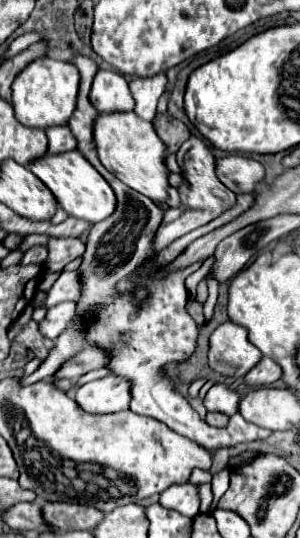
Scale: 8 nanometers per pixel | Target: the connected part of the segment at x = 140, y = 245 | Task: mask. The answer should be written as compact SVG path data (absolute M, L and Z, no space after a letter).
M85 56L75 58L75 66L81 70L81 86L79 86L79 98L77 98L77 110L73 112L73 118L69 122L69 128L73 136L79 140L79 152L85 154L85 158L107 178L107 182L117 192L117 210L103 222L97 222L89 230L89 242L83 256L83 264L79 268L81 272L81 284L85 286L85 298L77 304L77 314L93 312L97 314L97 326L93 326L93 334L89 334L89 342L101 344L101 346L115 346L115 358L113 364L109 364L111 372L123 378L129 378L133 382L133 400L131 410L141 416L155 418L163 424L167 424L171 430L175 430L181 436L187 436L189 440L205 446L207 450L217 450L221 446L235 446L239 442L247 440L259 440L267 438L271 432L247 422L241 414L233 414L229 424L225 428L211 428L207 422L199 418L199 414L191 408L191 404L175 392L171 380L167 380L161 372L161 366L165 362L179 362L187 360L191 352L195 350L197 342L197 324L193 318L185 312L185 304L189 300L189 292L185 288L185 278L195 272L199 264L193 264L181 272L173 272L159 278L159 268L153 270L153 274L141 278L137 284L147 284L147 300L145 302L133 302L131 294L119 296L113 290L113 284L117 284L121 278L129 276L141 262L147 262L153 258L153 234L163 218L163 208L159 208L153 200L147 196L131 190L127 184L123 184L119 178L113 176L113 172L105 170L97 156L97 146L93 140L93 126L97 118L97 110L89 102L89 92L93 78L97 74L97 64Z

